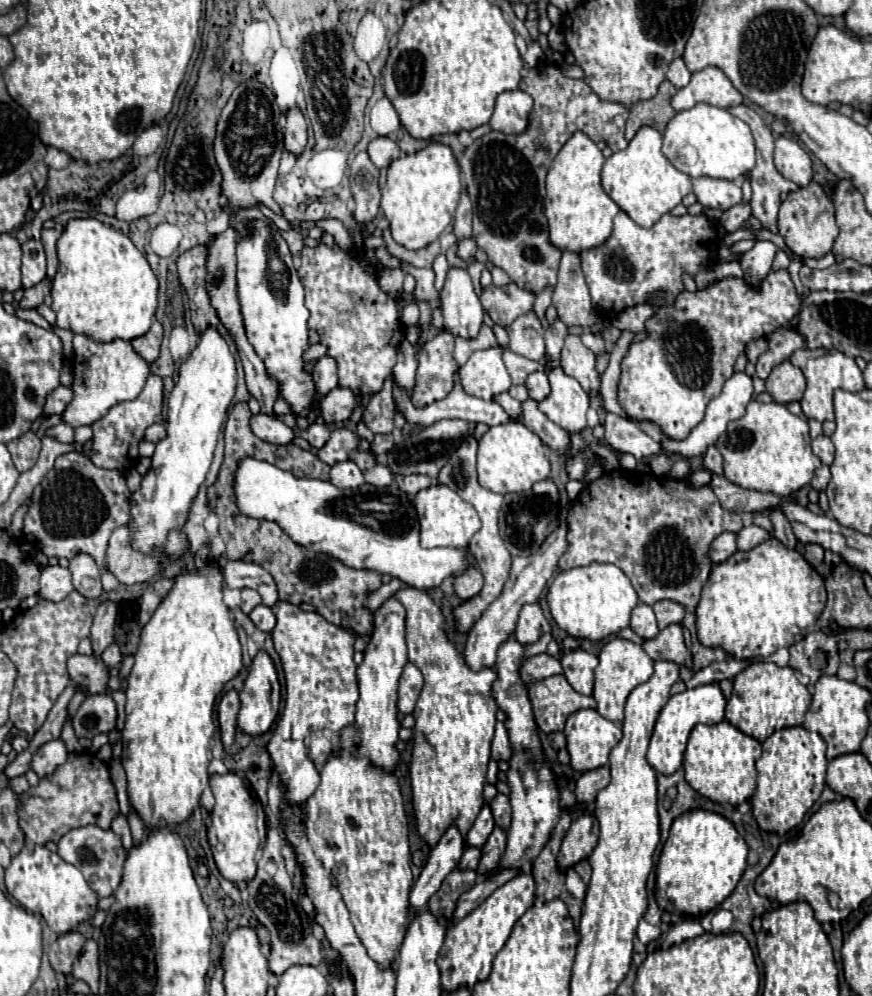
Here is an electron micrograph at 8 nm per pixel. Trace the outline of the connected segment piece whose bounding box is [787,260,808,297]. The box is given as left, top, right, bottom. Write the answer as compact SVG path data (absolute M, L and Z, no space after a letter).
M792 260L787 270L790 273L792 281L795 284L796 291L799 295L803 295L803 297L805 297L805 295L808 295L808 292L805 290L799 277L799 271L802 265L803 263L800 260Z

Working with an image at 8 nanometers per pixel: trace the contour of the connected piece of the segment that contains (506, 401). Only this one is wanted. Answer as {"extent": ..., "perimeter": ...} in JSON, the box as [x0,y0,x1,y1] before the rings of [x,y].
{"extent":[495,393,521,417],"perimeter":[[[501,393],[501,395],[497,395],[495,397],[495,401],[511,415],[511,417],[519,417],[519,413],[521,413],[521,403],[517,401],[517,399],[513,399],[509,393]]]}

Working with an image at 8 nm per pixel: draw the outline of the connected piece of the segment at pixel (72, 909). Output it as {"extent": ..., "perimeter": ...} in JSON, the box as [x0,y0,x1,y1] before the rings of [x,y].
{"extent":[5,841,99,933],"perimeter":[[[31,841],[25,843],[25,847],[11,859],[11,865],[5,869],[5,887],[27,911],[39,913],[55,933],[73,931],[79,923],[87,921],[97,911],[99,899],[87,887],[81,871],[65,863],[57,853]]]}

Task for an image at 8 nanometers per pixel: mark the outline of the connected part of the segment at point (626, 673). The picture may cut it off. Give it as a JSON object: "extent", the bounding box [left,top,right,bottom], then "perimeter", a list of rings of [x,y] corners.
{"extent":[593,637,653,723],"perimeter":[[[615,637],[609,643],[605,643],[605,647],[599,653],[599,665],[595,669],[595,689],[593,689],[593,697],[597,701],[597,711],[613,721],[613,723],[621,723],[623,721],[623,707],[627,701],[627,695],[641,683],[649,681],[649,677],[653,675],[653,661],[651,657],[643,651],[641,645],[635,645],[627,639]]]}

